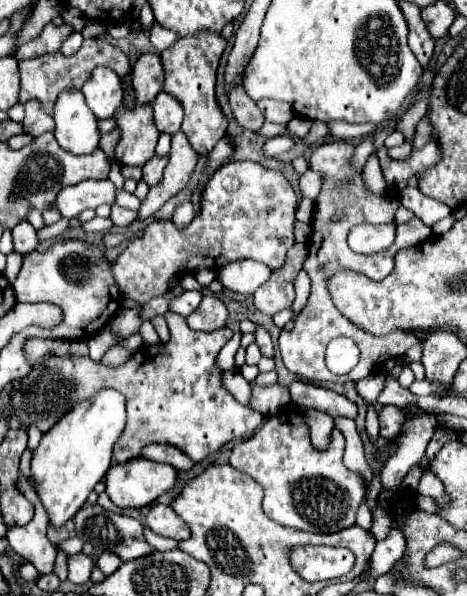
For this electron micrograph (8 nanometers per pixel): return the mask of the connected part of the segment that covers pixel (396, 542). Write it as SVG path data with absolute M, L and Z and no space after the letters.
M394 519L392 531L384 541L376 543L376 549L372 553L372 571L370 577L378 579L380 575L388 573L388 569L392 569L396 565L396 561L402 557L404 553L404 535L398 529L398 523Z

